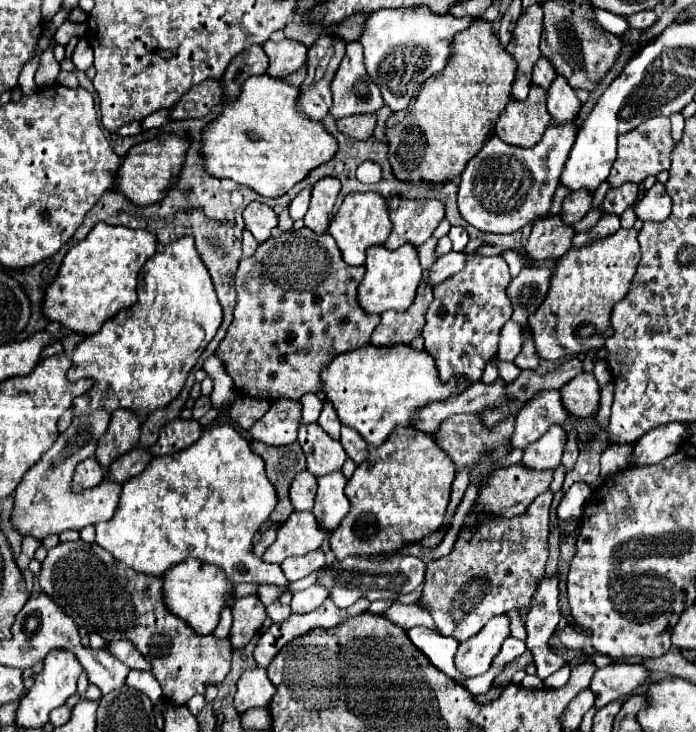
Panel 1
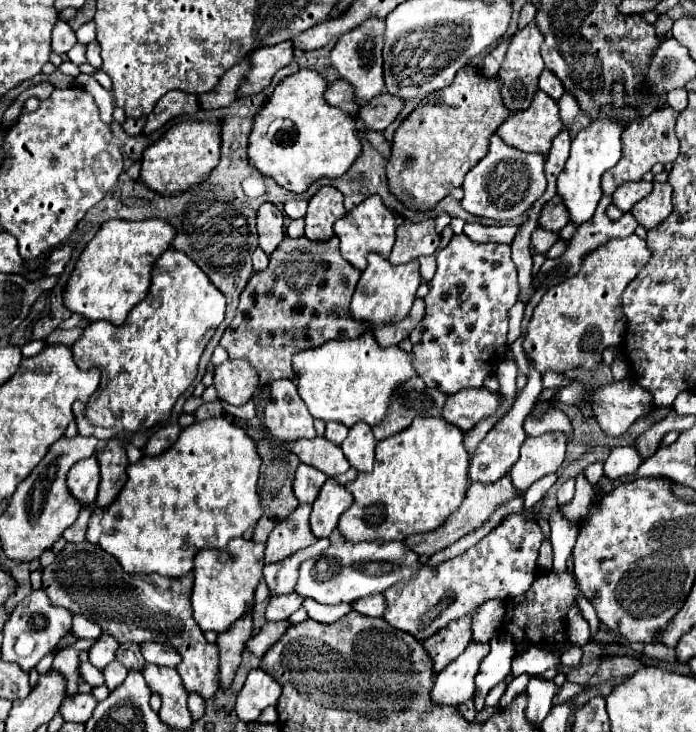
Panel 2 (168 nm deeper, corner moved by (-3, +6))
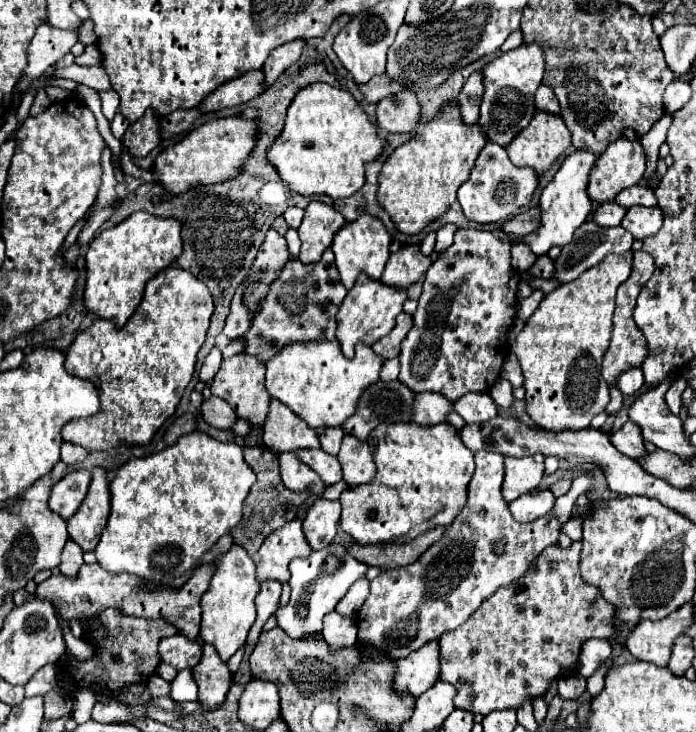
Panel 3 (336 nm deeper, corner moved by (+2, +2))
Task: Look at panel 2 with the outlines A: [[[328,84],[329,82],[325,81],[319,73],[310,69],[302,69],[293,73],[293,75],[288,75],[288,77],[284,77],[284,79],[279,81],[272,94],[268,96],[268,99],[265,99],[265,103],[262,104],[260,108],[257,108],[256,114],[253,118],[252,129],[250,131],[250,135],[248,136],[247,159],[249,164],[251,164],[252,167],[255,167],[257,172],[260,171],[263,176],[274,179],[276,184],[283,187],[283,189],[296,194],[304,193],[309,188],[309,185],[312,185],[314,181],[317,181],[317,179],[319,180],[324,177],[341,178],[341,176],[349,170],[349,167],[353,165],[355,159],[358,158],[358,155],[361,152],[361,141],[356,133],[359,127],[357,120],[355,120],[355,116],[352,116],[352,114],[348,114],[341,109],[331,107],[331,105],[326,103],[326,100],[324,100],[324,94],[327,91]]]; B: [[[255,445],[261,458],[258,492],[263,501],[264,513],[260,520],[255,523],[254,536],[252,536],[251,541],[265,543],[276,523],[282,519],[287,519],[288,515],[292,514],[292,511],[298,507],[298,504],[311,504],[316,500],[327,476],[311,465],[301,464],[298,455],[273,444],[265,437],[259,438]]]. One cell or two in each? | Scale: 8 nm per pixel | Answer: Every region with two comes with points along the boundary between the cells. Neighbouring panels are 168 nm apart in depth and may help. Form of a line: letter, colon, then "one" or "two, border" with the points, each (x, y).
A: one
B: two, border (300, 463), (295, 468), (292, 479), (293, 495), (299, 503)

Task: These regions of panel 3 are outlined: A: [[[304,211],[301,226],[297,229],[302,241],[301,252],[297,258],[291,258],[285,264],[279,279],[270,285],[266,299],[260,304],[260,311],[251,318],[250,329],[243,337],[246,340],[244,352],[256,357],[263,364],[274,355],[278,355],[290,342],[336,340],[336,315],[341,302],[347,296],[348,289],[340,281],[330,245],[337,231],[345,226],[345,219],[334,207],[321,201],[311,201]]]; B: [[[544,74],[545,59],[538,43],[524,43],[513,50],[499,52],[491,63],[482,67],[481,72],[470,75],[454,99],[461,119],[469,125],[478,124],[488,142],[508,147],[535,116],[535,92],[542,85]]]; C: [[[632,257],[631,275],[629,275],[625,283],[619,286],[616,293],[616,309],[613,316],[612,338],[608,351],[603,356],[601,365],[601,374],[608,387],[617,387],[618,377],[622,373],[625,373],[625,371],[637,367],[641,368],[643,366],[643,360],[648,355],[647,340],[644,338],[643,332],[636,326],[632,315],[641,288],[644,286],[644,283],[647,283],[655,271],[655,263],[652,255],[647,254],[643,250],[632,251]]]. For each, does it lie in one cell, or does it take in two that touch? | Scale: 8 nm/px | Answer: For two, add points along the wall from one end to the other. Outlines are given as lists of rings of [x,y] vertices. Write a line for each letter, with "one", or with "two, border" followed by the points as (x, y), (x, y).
A: two, border (329, 248), (315, 262), (304, 264), (296, 258)
B: two, border (481, 72), (483, 89), (479, 103), (478, 123)
C: one

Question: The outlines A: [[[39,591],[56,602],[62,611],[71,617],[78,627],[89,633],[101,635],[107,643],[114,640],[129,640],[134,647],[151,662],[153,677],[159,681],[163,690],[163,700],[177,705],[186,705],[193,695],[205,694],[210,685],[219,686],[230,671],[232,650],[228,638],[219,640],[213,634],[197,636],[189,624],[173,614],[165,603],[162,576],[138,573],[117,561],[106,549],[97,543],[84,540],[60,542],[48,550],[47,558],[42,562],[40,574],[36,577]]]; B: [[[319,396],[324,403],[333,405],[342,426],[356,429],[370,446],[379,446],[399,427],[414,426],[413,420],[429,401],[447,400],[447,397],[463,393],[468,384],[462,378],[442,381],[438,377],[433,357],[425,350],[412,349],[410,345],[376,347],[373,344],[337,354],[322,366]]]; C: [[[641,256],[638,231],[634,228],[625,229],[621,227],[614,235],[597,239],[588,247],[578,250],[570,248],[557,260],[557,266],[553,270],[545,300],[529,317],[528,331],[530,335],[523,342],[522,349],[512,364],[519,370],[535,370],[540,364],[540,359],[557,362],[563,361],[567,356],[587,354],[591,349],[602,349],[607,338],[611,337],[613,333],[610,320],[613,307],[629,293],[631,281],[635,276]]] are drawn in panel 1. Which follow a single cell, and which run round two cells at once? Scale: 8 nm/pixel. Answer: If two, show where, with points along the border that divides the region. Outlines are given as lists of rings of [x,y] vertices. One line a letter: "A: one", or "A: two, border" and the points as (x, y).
A: one
B: one
C: two, border (530, 333), (535, 353), (540, 358)

